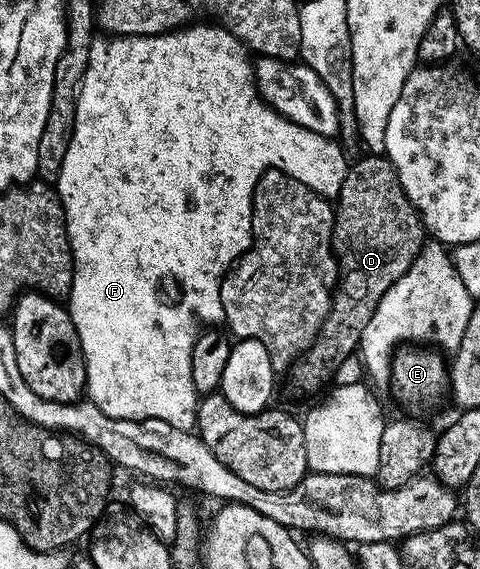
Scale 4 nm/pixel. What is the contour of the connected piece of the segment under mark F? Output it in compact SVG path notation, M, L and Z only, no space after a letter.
M200 23L197 27L192 26L188 25L183 29L166 31L163 35L121 35L119 37L93 38L92 44L90 45L90 61L86 65L86 73L84 74L84 80L78 93L78 109L76 110L76 120L74 121L74 133L70 137L70 149L66 149L66 161L62 161L62 173L54 184L58 192L60 204L64 207L64 216L66 217L66 225L68 226L68 240L72 246L74 277L72 278L72 294L68 296L66 306L69 313L72 314L74 329L78 329L80 348L84 354L86 377L88 378L86 388L87 398L94 405L98 405L98 409L102 409L102 413L106 413L115 419L157 419L158 421L166 421L183 431L192 431L195 428L196 409L198 406L198 393L194 389L194 381L190 377L190 353L194 349L194 341L197 335L200 334L202 328L205 325L219 324L223 320L224 310L222 309L220 286L222 285L224 276L228 274L233 263L252 246L252 194L256 188L256 183L268 171L284 171L290 177L302 181L311 191L318 193L323 199L332 201L339 195L342 189L342 181L346 177L348 170L350 170L350 159L344 156L344 151L336 144L337 140L335 138L319 135L313 131L306 131L301 127L297 127L294 125L294 121L282 117L275 109L269 107L261 99L260 94L256 91L256 78L252 72L253 60L250 58L248 48L244 46L242 41L238 41L238 37L234 37L229 33L227 27L223 25L211 25L212 27L207 27L206 24Z

